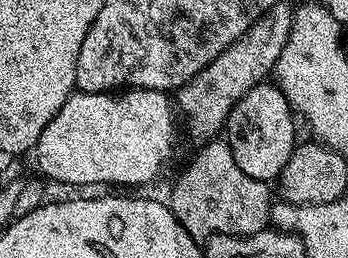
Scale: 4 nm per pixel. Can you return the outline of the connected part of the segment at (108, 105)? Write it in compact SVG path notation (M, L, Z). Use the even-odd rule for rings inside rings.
M130 89L108 93L74 91L43 127L35 146L37 165L61 185L149 185L165 169L177 145L179 121L168 92L160 89Z

